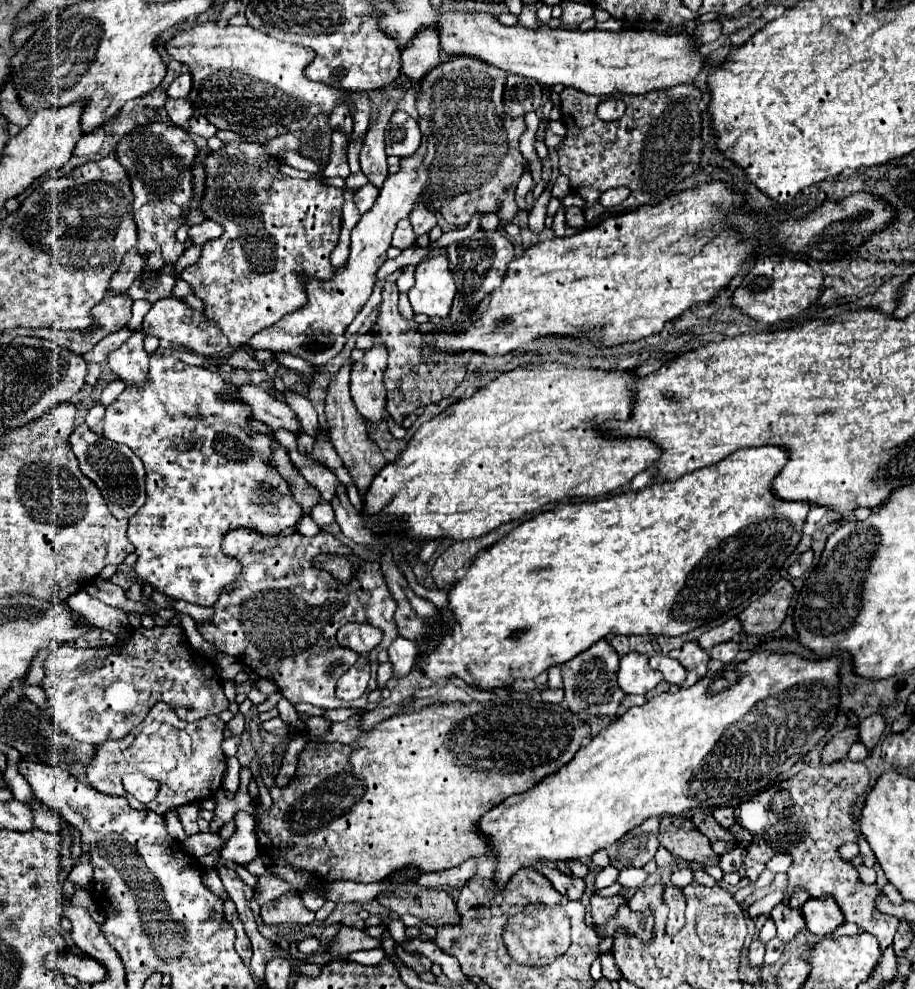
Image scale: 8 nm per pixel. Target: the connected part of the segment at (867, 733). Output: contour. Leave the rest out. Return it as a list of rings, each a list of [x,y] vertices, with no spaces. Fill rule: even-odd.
[[[872,714],[868,718],[864,718],[864,724],[858,724],[858,732],[860,732],[860,742],[872,750],[876,746],[876,742],[880,740],[880,736],[886,730],[886,720],[880,714]]]

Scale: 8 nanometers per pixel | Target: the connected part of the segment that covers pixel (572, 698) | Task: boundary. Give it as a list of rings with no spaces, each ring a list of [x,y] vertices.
[[[600,640],[592,648],[584,650],[584,654],[578,654],[570,662],[566,662],[566,672],[562,674],[564,678],[564,694],[566,694],[566,706],[574,714],[590,714],[590,716],[608,716],[616,718],[618,708],[622,704],[622,698],[626,696],[624,690],[620,690],[616,682],[616,672],[618,672],[618,654],[616,650],[606,642]]]

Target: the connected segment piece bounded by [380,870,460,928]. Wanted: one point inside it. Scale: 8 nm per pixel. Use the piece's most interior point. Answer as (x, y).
(434, 907)

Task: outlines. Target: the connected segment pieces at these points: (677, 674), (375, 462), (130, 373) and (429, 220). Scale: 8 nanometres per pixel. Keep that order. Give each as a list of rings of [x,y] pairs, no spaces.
[[[662,654],[652,656],[650,666],[652,666],[652,670],[660,670],[664,674],[664,680],[672,686],[682,686],[686,680],[686,670],[680,666],[680,662],[676,662],[668,656],[662,656]]]
[[[350,364],[342,366],[340,372],[332,378],[330,388],[328,388],[328,396],[326,396],[326,418],[330,422],[330,438],[332,438],[332,446],[334,446],[336,454],[340,456],[340,460],[346,466],[346,470],[350,472],[358,492],[366,494],[372,478],[382,470],[386,460],[384,460],[380,448],[376,446],[376,442],[368,440],[368,432],[366,432],[364,420],[358,414],[358,410],[356,410],[356,406],[354,406],[354,402],[350,398],[348,376],[350,376]]]
[[[142,330],[134,332],[120,348],[112,350],[108,354],[108,366],[110,370],[120,376],[126,384],[138,384],[144,382],[148,374],[148,356],[144,352],[144,338],[146,334]]]
[[[416,204],[408,216],[416,236],[422,236],[422,234],[428,234],[434,226],[436,226],[436,216],[424,206],[424,204]]]

